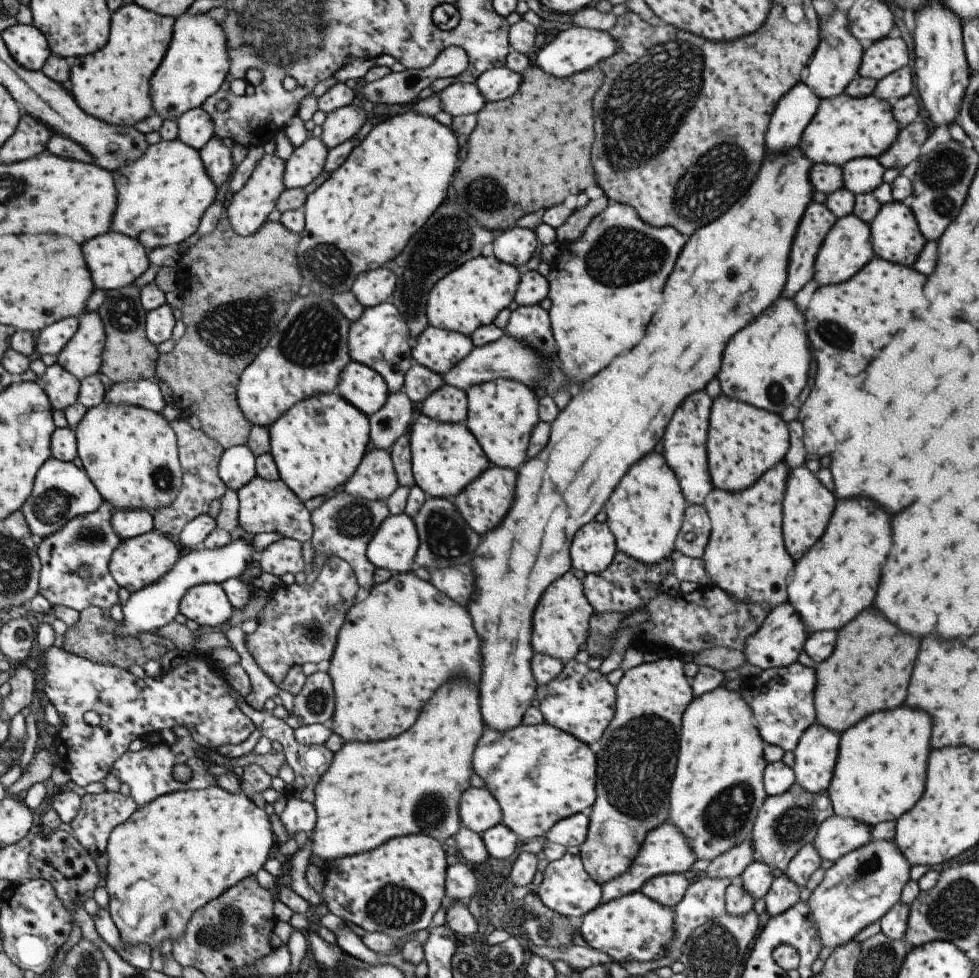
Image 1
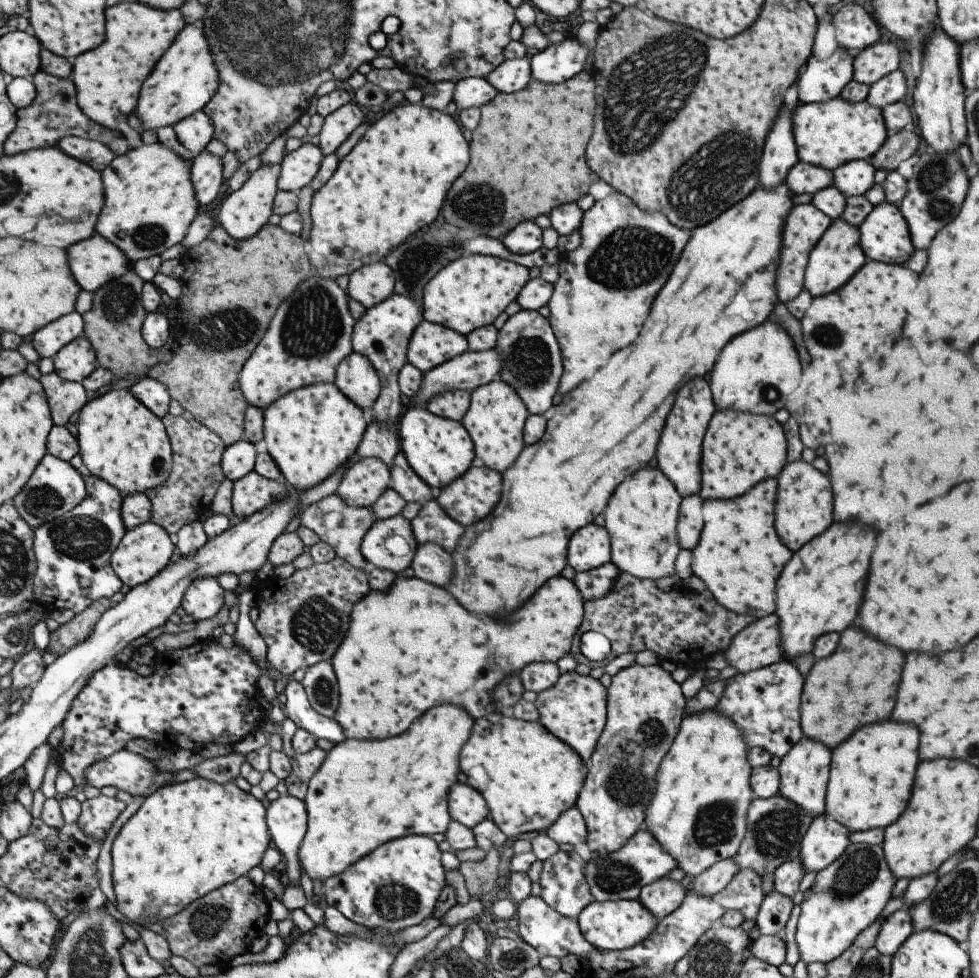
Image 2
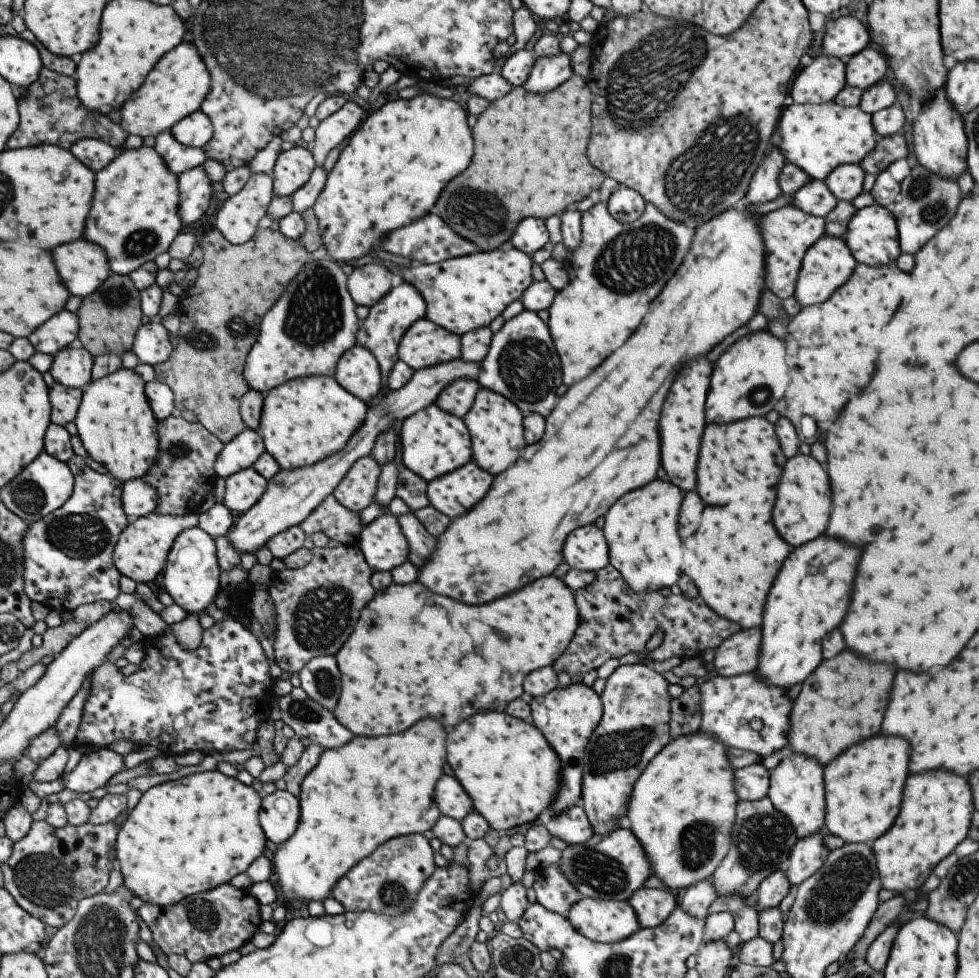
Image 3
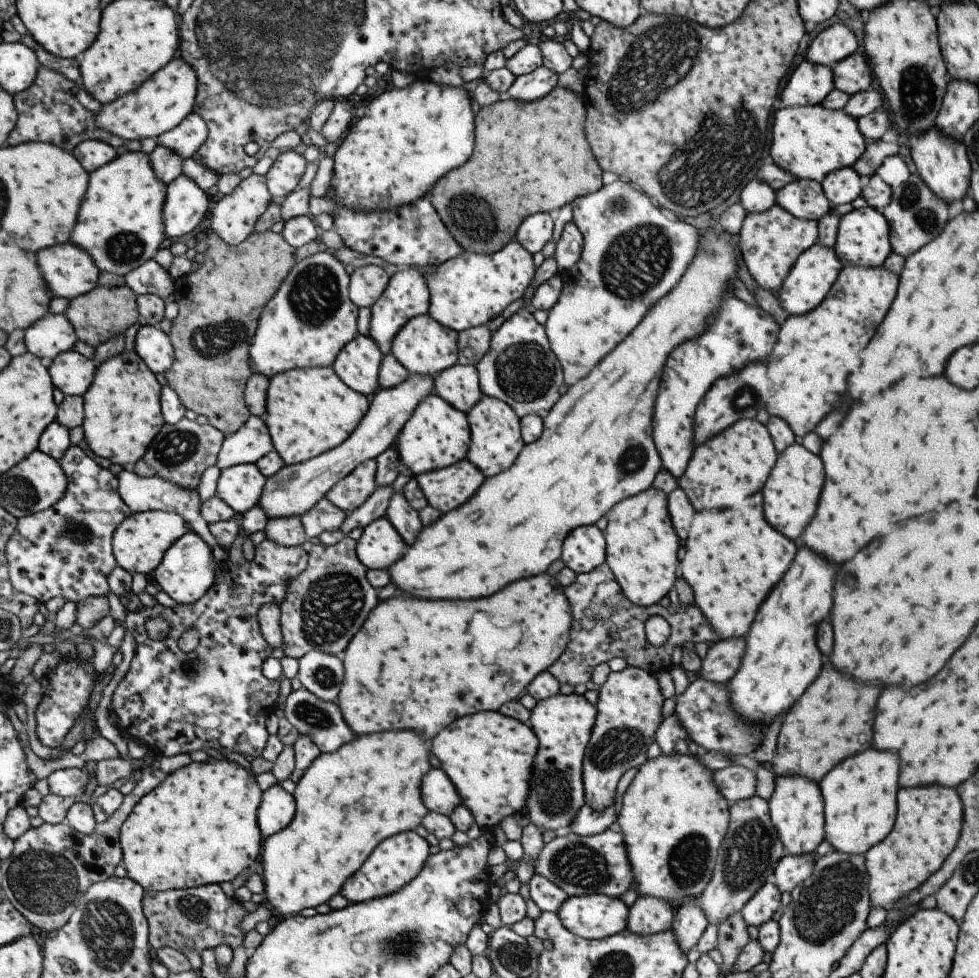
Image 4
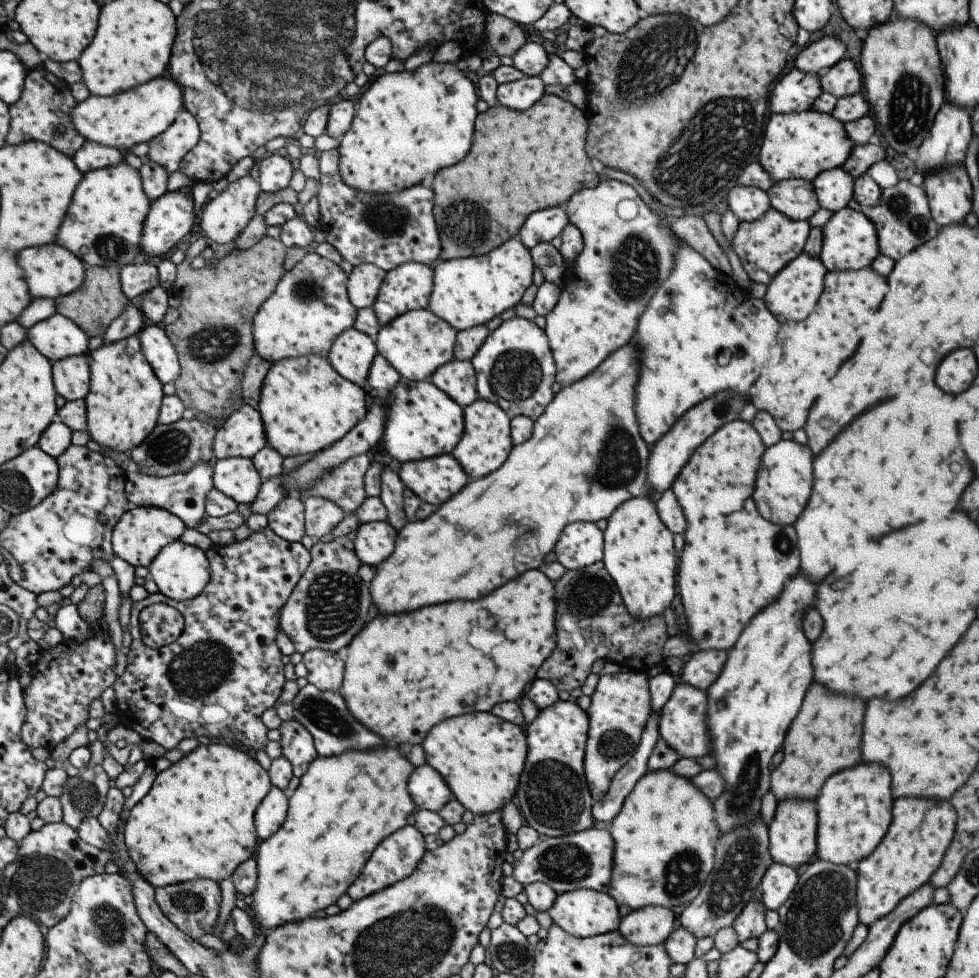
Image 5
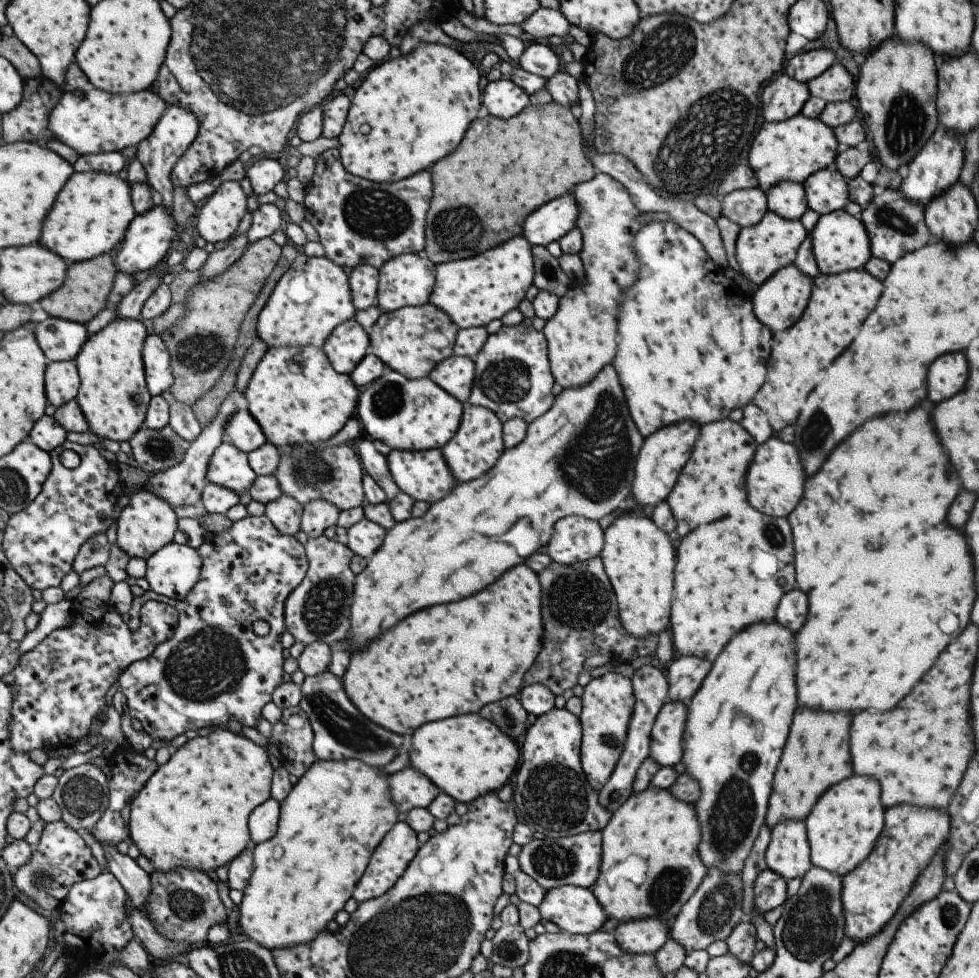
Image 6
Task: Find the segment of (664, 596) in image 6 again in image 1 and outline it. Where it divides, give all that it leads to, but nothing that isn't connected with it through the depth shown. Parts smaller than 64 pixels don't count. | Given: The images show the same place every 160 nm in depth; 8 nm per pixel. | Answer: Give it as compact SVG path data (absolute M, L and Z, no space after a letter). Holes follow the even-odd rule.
M647 452L643 460L637 460L625 472L603 504L603 510L607 514L616 550L637 562L650 565L659 563L673 552L686 506L677 477L671 468L667 468L663 456L659 452Z

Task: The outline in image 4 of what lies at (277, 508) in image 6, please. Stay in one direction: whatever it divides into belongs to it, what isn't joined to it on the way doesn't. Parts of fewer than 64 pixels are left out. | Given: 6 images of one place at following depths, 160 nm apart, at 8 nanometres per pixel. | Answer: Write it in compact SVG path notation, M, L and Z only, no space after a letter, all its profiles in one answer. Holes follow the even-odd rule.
M299 517L269 519L262 530L268 541L282 547L299 547L307 539Z

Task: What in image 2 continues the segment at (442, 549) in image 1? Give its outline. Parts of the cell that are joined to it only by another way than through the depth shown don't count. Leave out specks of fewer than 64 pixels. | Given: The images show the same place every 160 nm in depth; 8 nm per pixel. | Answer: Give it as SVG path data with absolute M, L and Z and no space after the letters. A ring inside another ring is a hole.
M433 498L422 504L417 515L410 520L410 527L417 544L433 543L450 555L464 533L464 527L451 520Z

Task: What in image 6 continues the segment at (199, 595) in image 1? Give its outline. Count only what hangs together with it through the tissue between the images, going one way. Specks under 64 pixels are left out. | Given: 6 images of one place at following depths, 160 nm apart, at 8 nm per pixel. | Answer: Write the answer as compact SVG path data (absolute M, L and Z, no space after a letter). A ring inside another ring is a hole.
M175 542L159 548L146 562L149 589L168 600L183 599L201 575L202 558L198 550Z

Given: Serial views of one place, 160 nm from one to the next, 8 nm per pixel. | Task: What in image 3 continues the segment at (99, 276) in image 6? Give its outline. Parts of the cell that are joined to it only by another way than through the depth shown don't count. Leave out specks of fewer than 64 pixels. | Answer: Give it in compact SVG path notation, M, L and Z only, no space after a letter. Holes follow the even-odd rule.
M112 272L110 278L98 291L84 298L84 303L77 314L80 320L78 338L83 347L94 353L95 357L101 355L123 356L125 352L133 352L135 337L143 326L143 322L141 322L144 314L142 311L142 291L137 288L131 275L120 275Z

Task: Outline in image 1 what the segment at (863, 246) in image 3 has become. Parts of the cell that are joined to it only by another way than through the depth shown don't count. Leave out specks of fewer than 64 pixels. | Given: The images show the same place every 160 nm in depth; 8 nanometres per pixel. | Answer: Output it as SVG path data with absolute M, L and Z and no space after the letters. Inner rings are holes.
M891 200L882 204L868 225L875 256L892 263L911 267L926 243L925 237L918 229L911 209L907 206L907 202Z

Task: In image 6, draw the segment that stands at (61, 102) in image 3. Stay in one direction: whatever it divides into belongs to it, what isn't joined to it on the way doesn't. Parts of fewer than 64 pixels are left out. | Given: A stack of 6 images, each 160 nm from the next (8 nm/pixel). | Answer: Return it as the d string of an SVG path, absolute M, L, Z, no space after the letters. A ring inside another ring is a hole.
M44 77L27 79L26 93L23 103L13 112L5 114L2 119L2 127L4 130L4 143L15 143L20 141L27 141L42 145L43 148L49 148L57 152L64 160L75 164L80 156L67 144L63 144L61 140L57 140L53 136L50 128L51 112L54 111L55 106L63 99L64 90L59 88L57 84L51 82Z

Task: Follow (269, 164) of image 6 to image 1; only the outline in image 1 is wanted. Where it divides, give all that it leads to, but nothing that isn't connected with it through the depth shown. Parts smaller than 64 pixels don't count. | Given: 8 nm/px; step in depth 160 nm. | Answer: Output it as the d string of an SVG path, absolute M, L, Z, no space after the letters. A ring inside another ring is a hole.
M309 136L284 161L282 181L285 189L303 188L324 170L328 148L320 138Z

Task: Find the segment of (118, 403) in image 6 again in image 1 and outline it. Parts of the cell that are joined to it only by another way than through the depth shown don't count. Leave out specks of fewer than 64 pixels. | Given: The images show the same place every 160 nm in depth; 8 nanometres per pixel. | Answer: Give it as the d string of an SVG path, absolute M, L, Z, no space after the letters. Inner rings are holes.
M103 401L84 414L76 428L78 456L95 486L117 509L153 512L168 507L182 485L182 470L177 462L177 442L171 427L159 414L133 405L110 405Z

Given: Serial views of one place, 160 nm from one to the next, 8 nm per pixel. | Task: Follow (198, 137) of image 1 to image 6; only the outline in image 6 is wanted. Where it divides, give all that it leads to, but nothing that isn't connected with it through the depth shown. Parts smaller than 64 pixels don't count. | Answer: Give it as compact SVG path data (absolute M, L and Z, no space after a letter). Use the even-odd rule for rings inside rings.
M167 106L162 119L155 124L154 131L138 145L137 160L143 164L147 174L147 184L161 196L161 206L171 211L173 196L173 169L178 160L189 150L200 131L195 116L183 108Z

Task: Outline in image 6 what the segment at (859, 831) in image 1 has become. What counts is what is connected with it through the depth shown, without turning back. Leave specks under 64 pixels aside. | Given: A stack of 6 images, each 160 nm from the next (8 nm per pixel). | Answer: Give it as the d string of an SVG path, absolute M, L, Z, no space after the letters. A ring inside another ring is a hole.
M764 869L757 874L751 890L753 890L751 904L762 915L777 906L782 906L786 900L786 881L769 869Z

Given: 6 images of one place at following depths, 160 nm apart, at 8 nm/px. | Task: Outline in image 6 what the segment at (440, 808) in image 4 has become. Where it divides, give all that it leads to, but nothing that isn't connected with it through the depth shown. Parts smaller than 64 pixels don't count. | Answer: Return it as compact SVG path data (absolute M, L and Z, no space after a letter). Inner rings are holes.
M409 766L386 777L387 796L399 813L407 813L416 807L427 808L440 792L421 772Z

